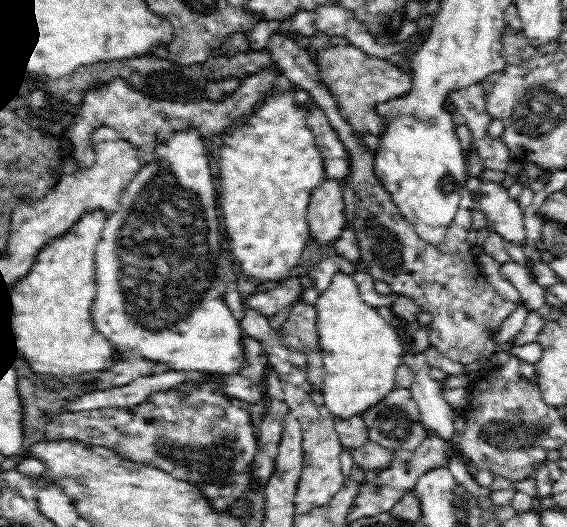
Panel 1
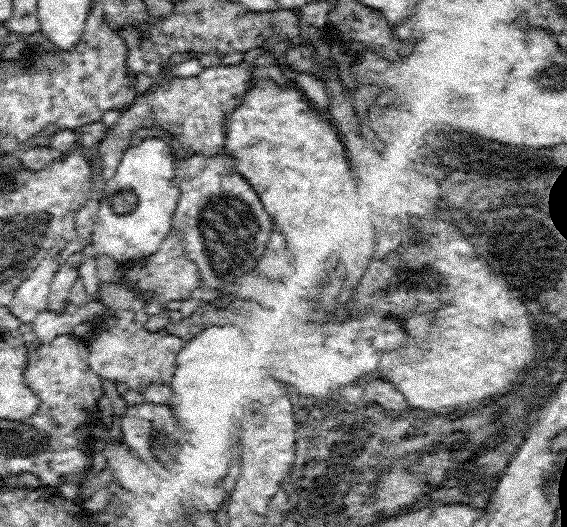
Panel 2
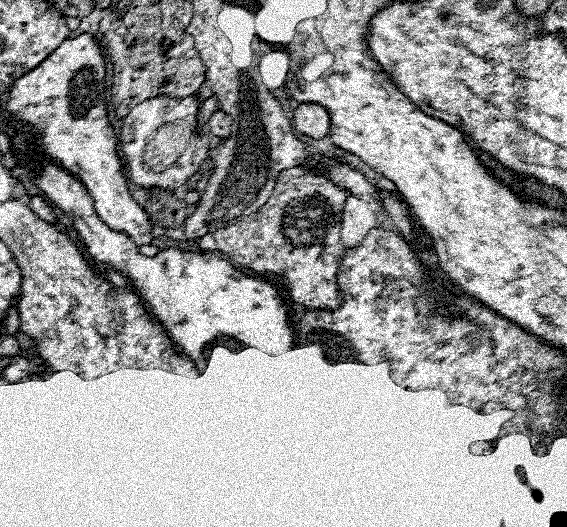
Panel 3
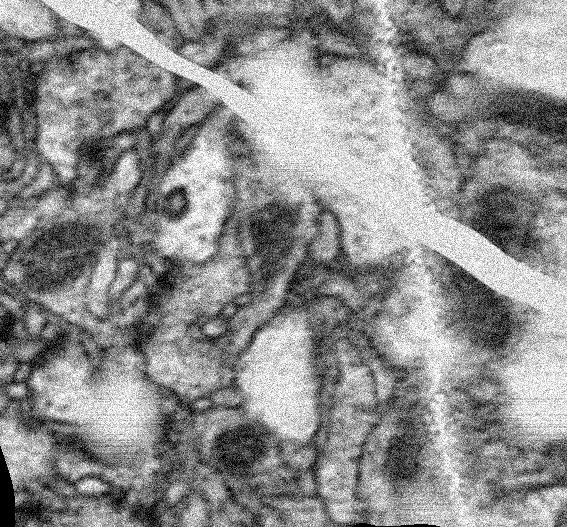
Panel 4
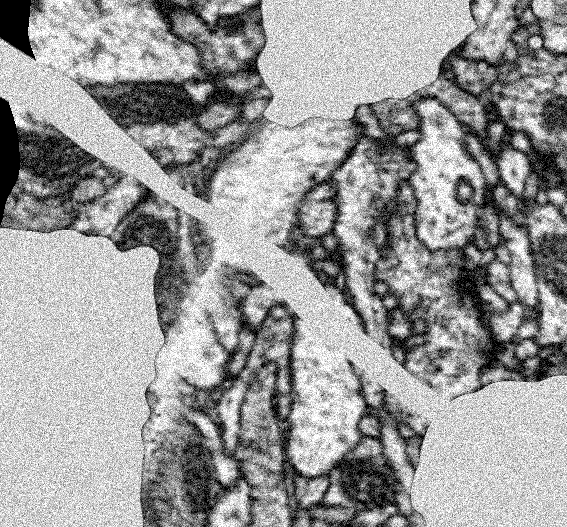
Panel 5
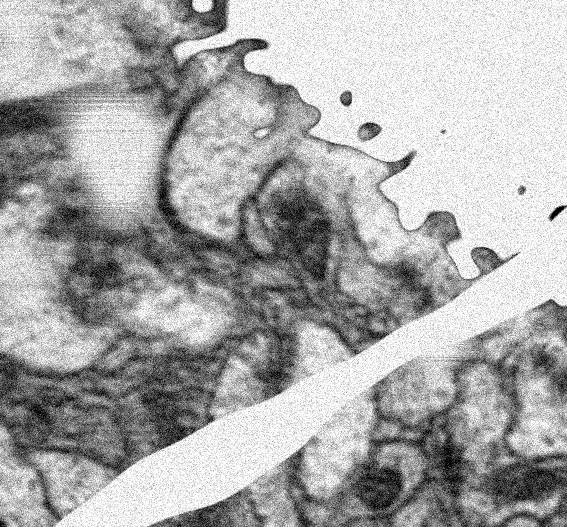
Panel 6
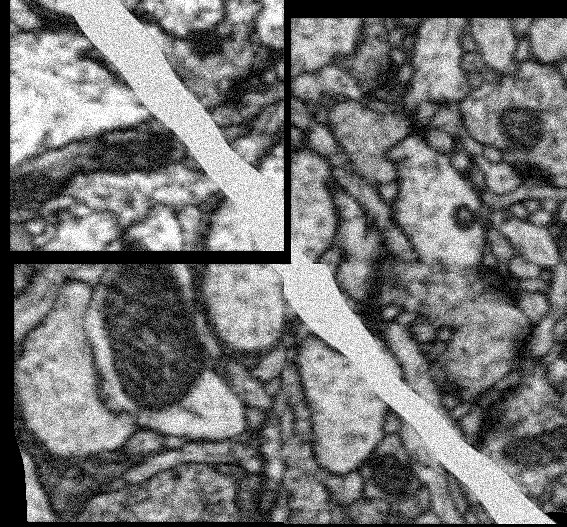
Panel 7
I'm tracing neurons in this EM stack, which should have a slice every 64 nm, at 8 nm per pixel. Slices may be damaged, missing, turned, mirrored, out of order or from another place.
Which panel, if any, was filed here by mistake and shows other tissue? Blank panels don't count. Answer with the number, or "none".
3

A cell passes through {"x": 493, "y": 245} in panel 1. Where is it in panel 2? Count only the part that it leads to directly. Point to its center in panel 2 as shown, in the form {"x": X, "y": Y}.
{"x": 59, "y": 292}

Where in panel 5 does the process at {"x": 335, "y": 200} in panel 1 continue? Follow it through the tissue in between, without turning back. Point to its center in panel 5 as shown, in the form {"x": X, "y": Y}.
{"x": 320, "y": 216}

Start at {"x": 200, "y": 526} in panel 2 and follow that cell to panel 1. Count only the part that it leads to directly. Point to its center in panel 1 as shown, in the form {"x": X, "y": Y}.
{"x": 390, "y": 423}

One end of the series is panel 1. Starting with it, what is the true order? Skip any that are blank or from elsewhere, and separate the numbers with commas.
1, 7, 5, 4, 6, 2

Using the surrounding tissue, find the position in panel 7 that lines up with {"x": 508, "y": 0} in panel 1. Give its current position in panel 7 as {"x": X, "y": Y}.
{"x": 464, "y": 27}

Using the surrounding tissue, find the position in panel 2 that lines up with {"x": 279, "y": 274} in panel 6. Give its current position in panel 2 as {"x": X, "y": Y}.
{"x": 259, "y": 288}

